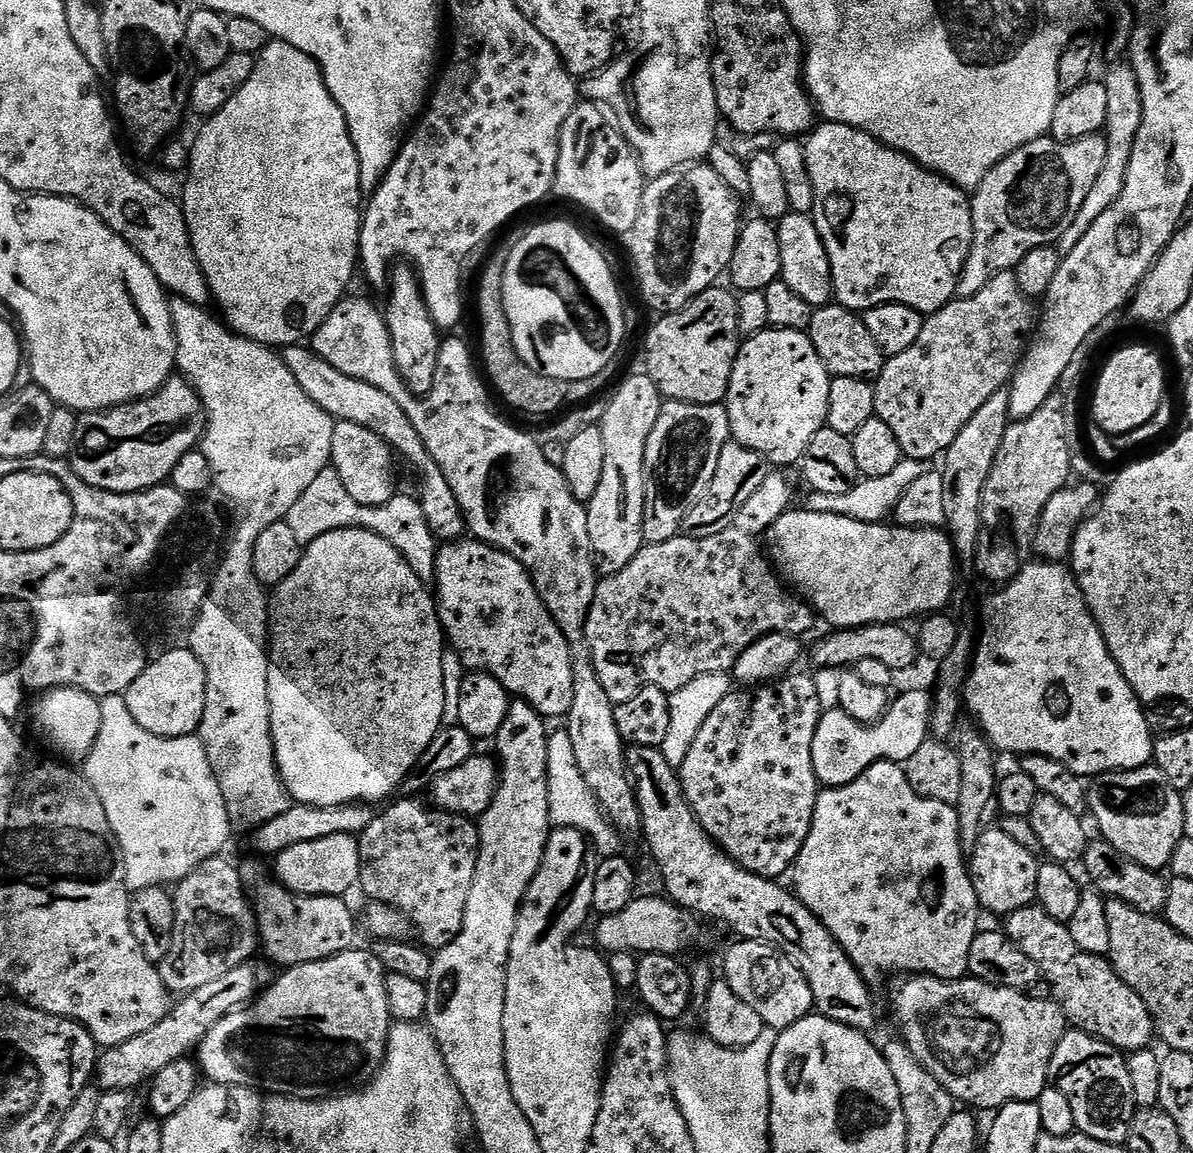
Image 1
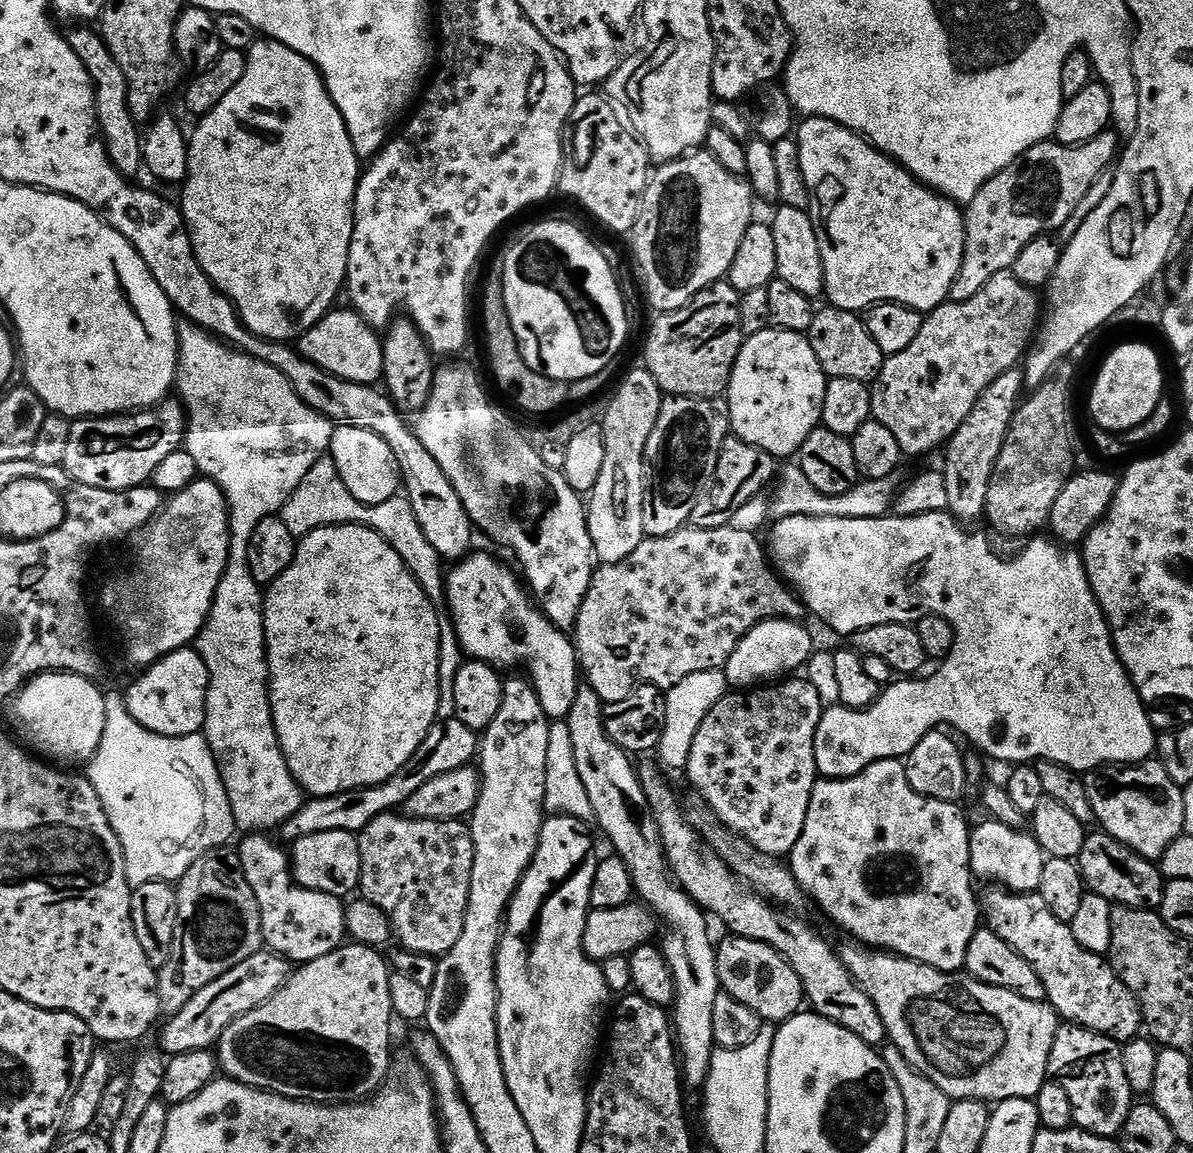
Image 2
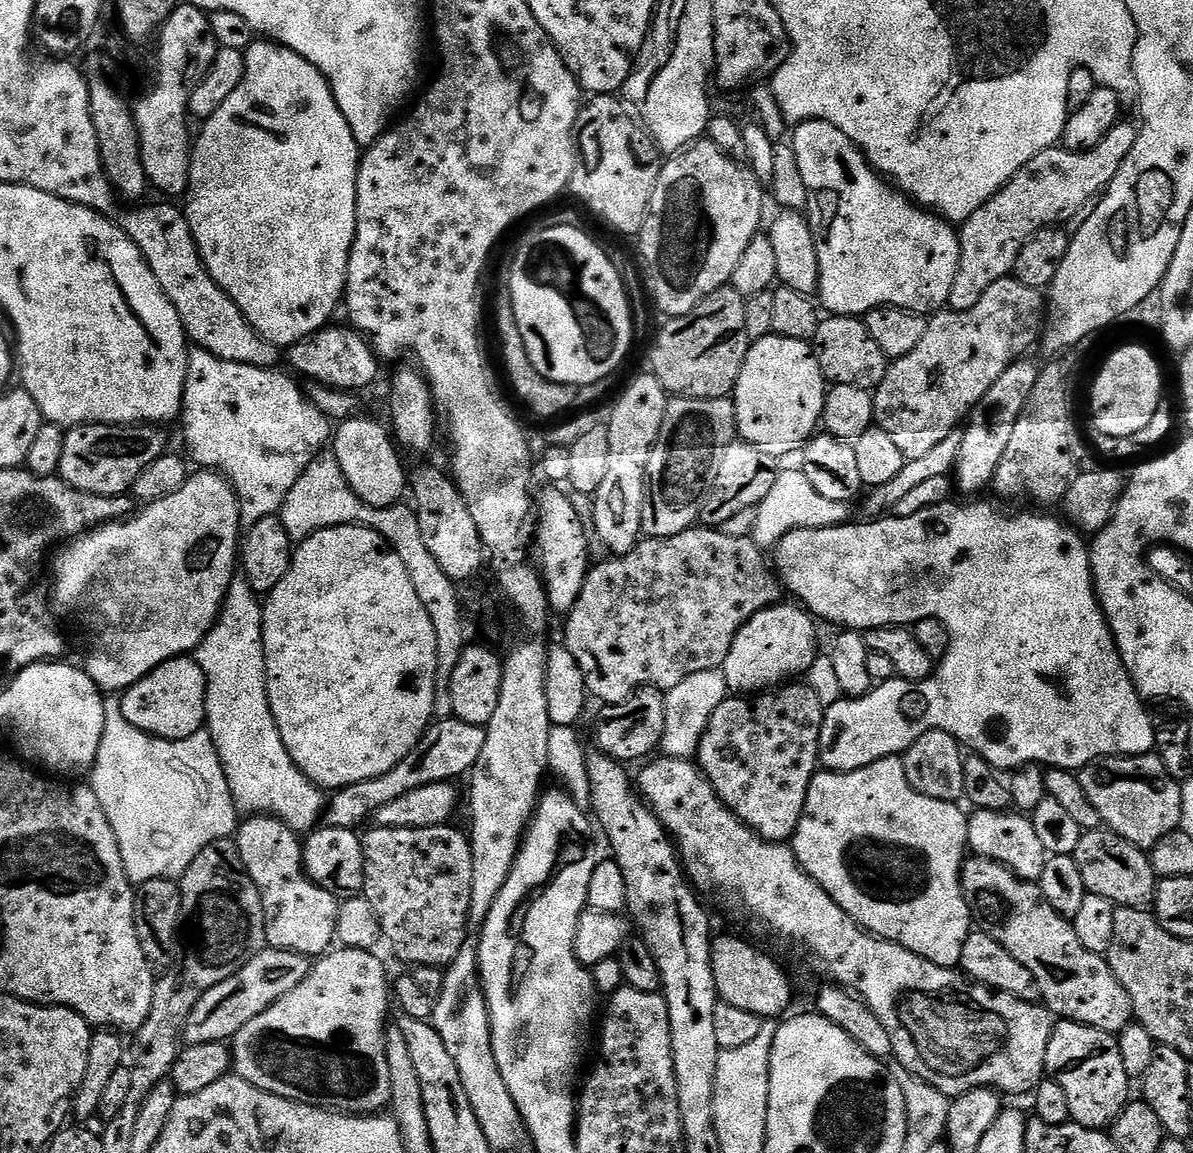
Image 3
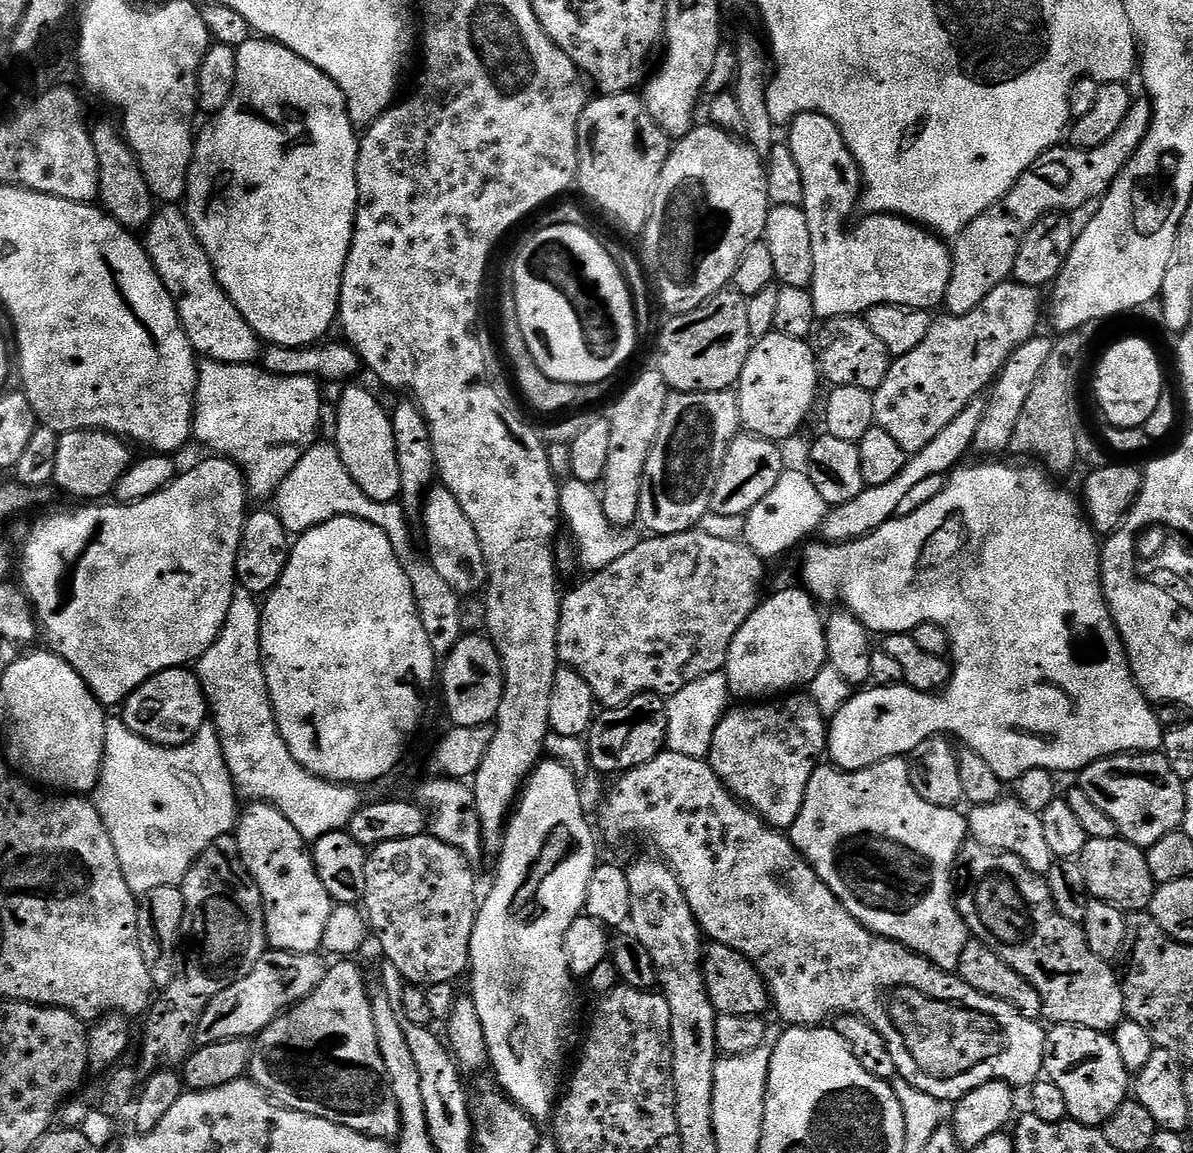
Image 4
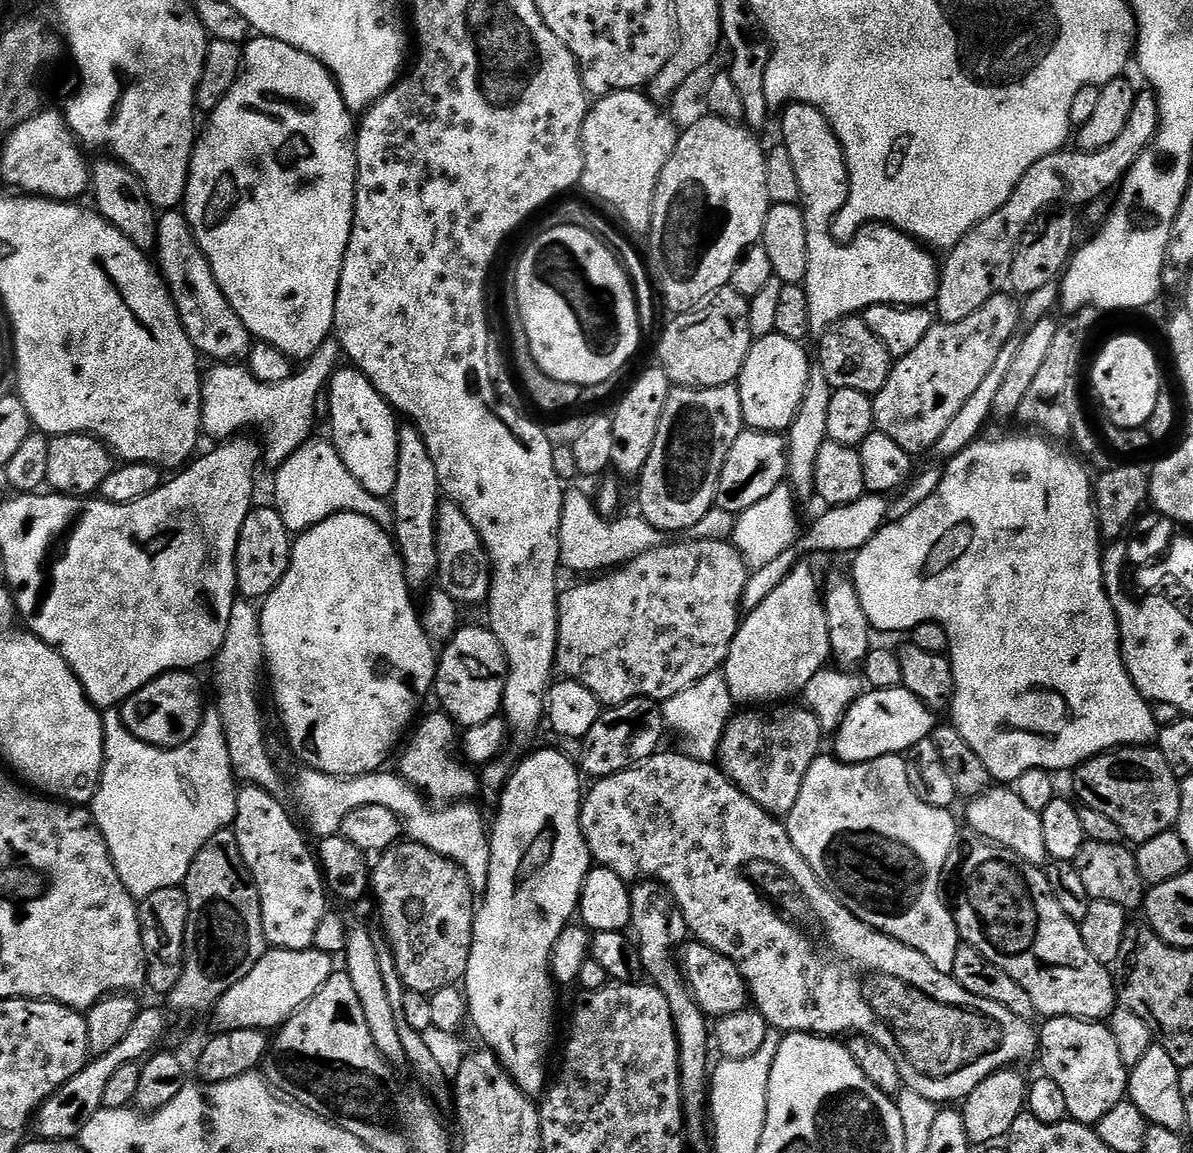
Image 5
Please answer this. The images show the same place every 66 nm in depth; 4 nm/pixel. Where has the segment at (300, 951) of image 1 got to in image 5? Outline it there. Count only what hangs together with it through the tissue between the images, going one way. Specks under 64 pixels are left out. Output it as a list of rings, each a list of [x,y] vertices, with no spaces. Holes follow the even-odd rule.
[[[241,787],[236,794],[234,831],[238,850],[242,850],[242,858],[258,886],[265,941],[274,948],[306,950],[315,945],[318,925],[330,910],[330,892],[313,849],[311,852],[304,841],[305,833],[302,828],[300,833],[276,799],[264,788]]]

